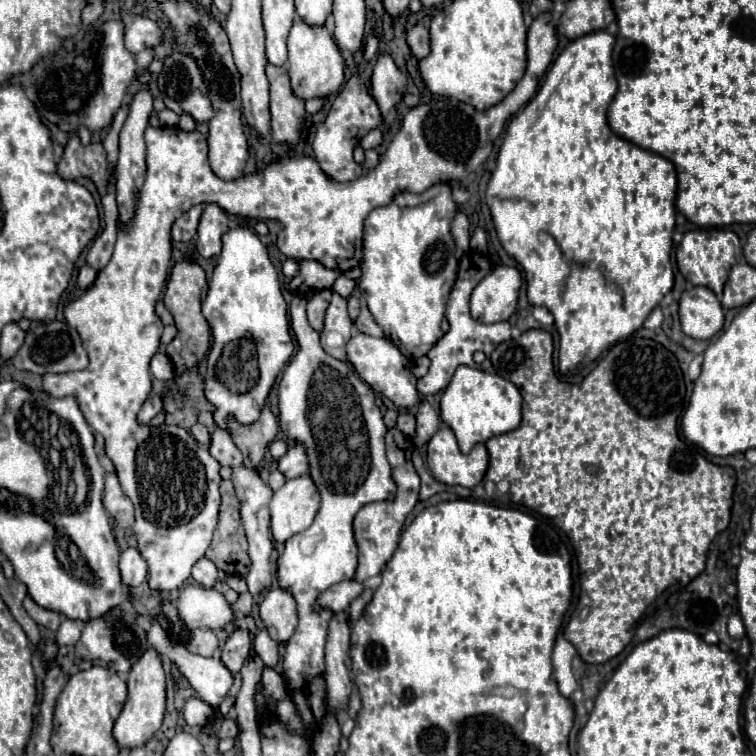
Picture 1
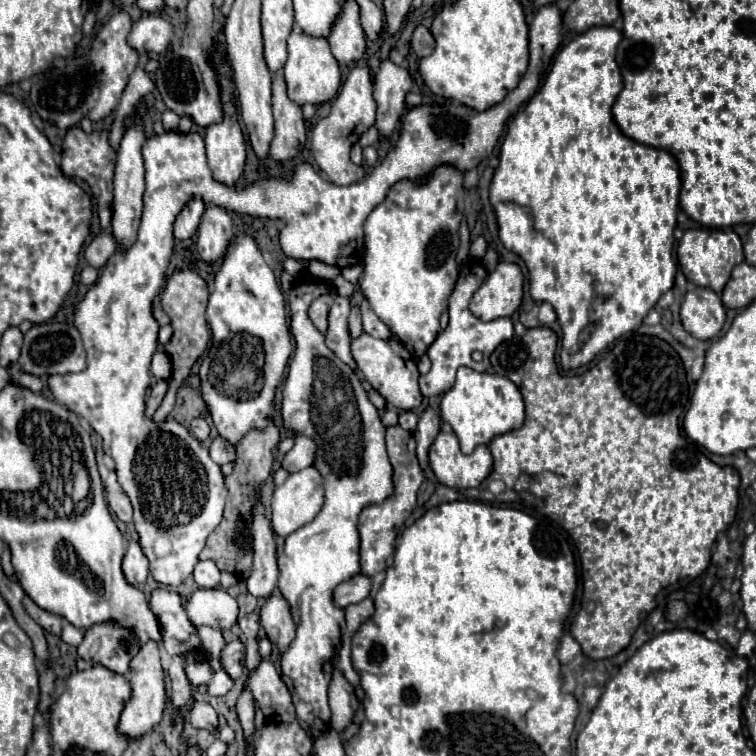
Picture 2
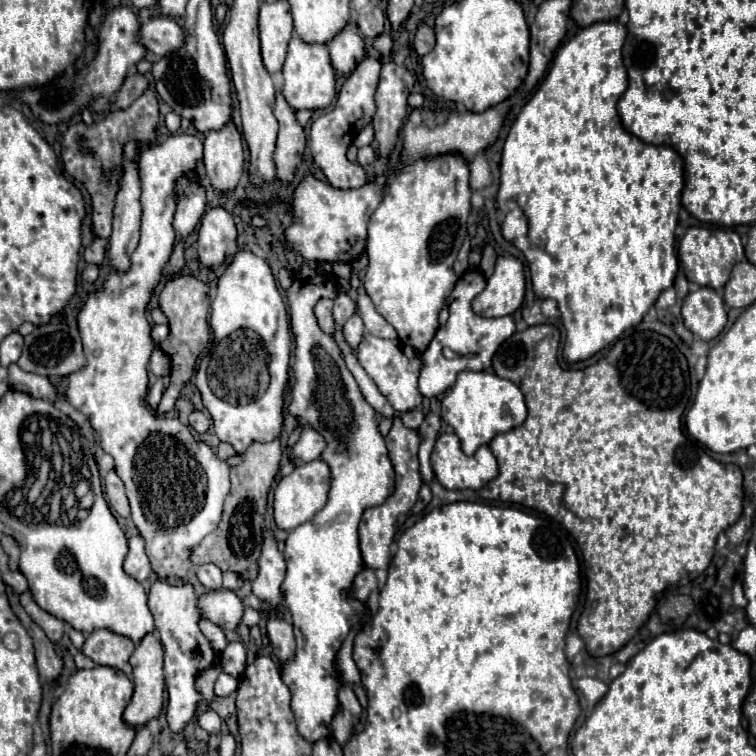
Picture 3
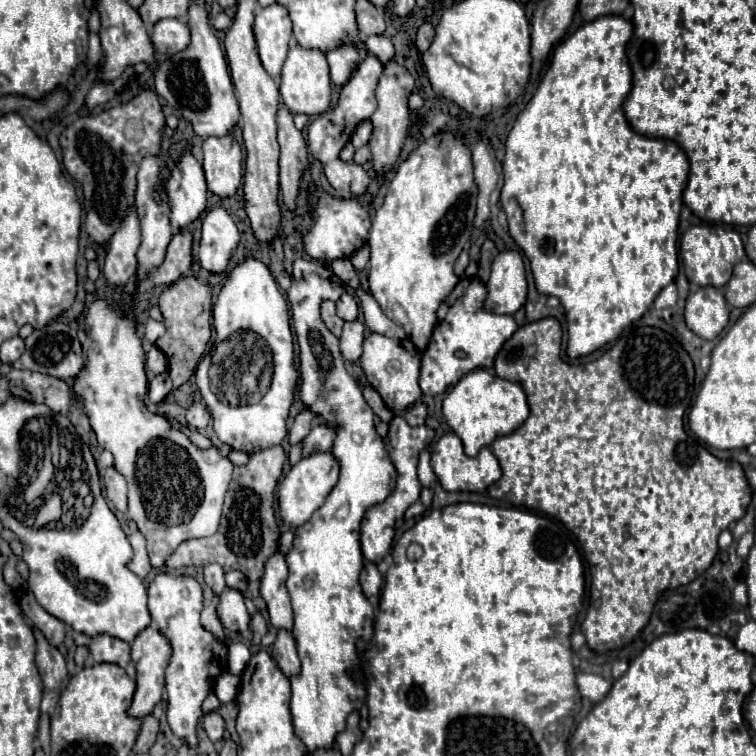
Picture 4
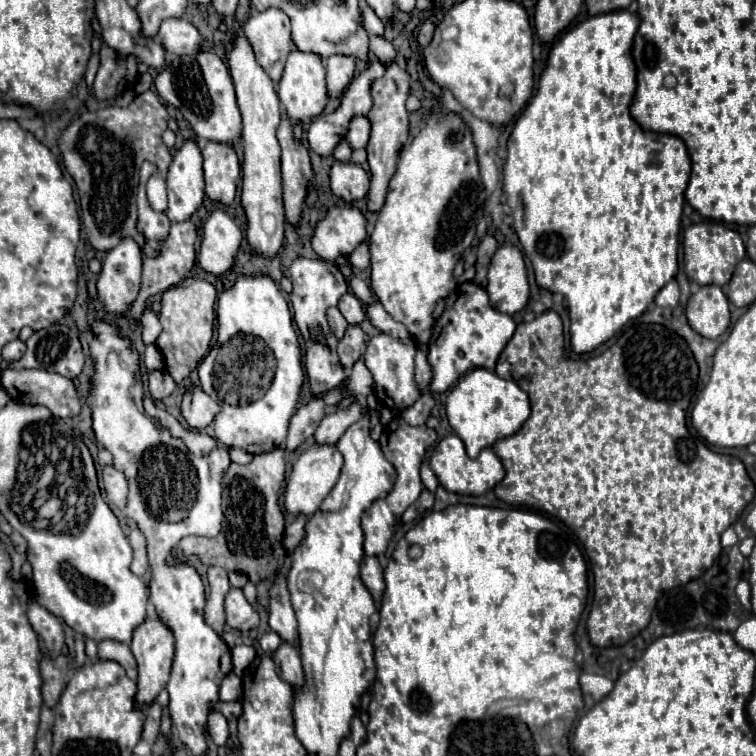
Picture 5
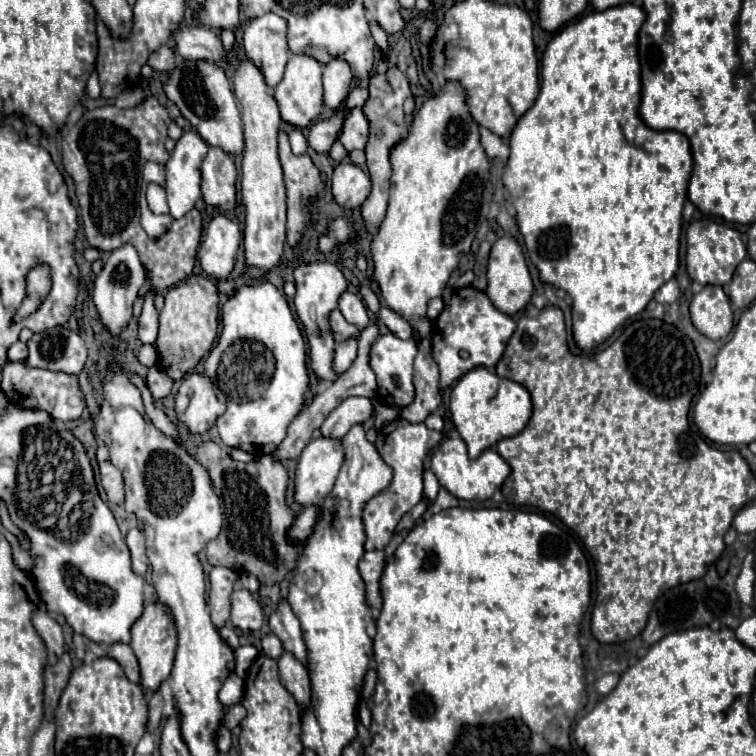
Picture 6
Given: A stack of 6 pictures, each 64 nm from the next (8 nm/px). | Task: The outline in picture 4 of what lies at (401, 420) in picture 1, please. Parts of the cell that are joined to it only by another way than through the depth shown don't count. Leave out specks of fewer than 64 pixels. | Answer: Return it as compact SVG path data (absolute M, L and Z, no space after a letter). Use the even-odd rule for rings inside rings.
M420 402L420 404L416 404L416 406L412 406L412 408L408 408L406 412L404 412L404 420L410 424L410 426L420 426L420 424L424 424L424 420L426 420L426 406Z

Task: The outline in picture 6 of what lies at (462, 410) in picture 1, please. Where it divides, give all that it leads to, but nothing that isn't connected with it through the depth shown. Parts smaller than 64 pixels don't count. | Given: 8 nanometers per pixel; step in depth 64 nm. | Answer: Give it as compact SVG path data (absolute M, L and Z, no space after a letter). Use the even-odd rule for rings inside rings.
M474 368L464 374L450 396L450 418L456 432L468 446L468 456L476 460L480 452L492 448L498 440L516 436L532 414L532 402L528 390L508 378L500 378L488 368Z

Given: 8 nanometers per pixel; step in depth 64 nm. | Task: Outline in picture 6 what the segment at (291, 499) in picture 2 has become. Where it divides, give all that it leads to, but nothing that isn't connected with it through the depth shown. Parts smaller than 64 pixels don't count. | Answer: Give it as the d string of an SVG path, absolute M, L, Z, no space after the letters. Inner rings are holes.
M316 438L298 458L294 476L294 502L300 506L320 506L332 490L344 462L340 440Z

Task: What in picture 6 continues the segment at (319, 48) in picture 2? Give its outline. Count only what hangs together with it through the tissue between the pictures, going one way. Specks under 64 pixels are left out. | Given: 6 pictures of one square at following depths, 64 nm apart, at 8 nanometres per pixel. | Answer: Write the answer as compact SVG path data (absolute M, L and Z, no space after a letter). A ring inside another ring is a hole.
M294 54L286 64L282 82L274 88L274 98L280 106L282 120L296 128L306 128L322 112L322 106L324 106L322 94L324 94L322 92L322 64L318 60L312 60L312 56Z

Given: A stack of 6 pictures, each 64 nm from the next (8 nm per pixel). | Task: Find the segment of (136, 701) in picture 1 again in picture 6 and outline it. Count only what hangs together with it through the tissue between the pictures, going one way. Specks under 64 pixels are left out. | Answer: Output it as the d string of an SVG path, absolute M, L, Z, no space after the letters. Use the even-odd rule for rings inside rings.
M154 602L148 604L144 608L144 614L140 616L140 620L132 626L132 640L130 646L138 658L140 664L140 684L148 690L148 692L156 692L160 688L160 684L170 676L172 672L172 664L174 664L174 650L176 650L176 626L172 616L168 614L168 610Z

